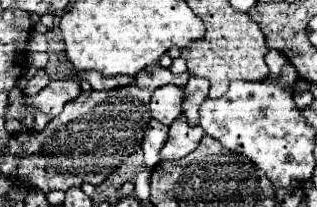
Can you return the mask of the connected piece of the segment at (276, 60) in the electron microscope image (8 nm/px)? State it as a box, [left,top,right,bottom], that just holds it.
[266,51,288,81]

